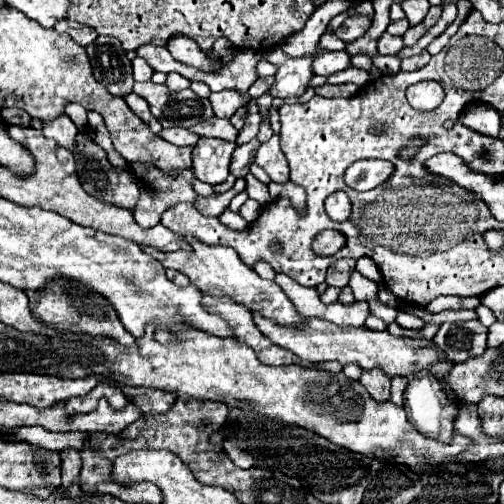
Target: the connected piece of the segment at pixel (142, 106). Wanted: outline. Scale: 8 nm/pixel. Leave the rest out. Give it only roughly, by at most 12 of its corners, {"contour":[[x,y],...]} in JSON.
{"contour":[[135,93],[123,97],[129,109],[149,123],[153,133],[159,133],[163,127],[149,111],[149,105],[143,97]]}

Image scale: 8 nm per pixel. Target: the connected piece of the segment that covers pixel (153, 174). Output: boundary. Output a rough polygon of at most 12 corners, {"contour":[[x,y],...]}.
{"contour":[[159,169],[127,171],[141,189],[133,217],[141,227],[161,223],[165,209],[195,203],[195,175],[165,177]]}

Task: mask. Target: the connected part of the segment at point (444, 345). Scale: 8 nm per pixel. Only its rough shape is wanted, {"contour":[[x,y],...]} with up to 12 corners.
{"contour":[[477,319],[443,323],[439,349],[455,363],[487,349],[489,329]]}

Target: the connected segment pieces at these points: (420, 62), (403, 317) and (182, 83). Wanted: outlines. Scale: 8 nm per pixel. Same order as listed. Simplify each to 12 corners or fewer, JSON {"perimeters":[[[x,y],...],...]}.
{"perimeters":[[[427,51],[401,61],[401,71],[415,71],[429,63]],[[401,311],[397,323],[407,329],[421,329],[425,321],[413,313]],[[169,73],[167,83],[171,91],[181,91],[191,85],[179,73]]]}

